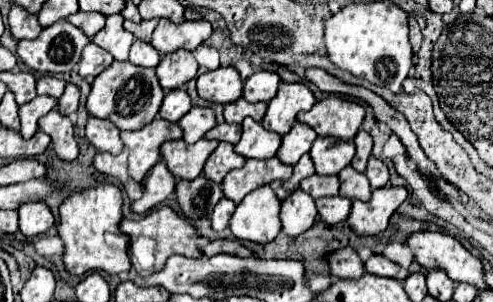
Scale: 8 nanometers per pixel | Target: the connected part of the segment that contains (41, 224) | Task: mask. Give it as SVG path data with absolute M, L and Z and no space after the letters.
M27 202L17 212L19 212L19 230L25 236L37 236L55 226L51 208L45 202Z

